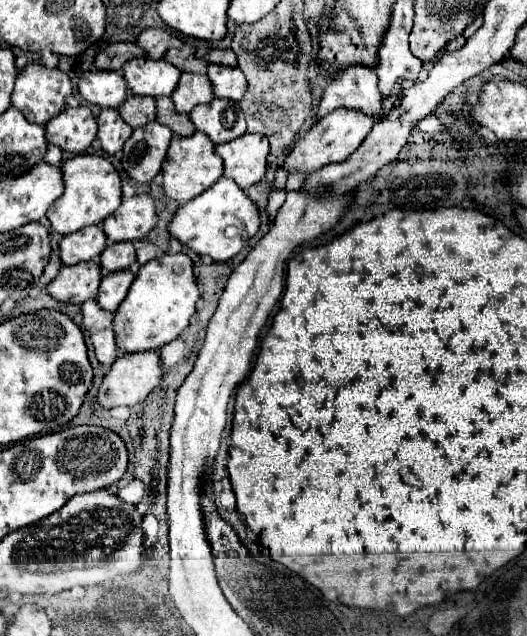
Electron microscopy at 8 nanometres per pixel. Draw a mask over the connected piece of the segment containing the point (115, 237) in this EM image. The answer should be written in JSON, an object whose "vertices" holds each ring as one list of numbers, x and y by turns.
{"vertices":[[142,192,124,200,120,208,104,220,104,232,110,242,136,242,156,226,156,220,154,198]]}

